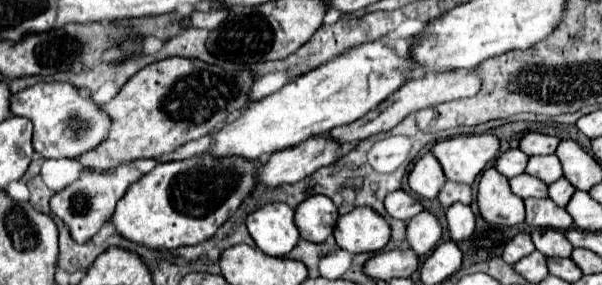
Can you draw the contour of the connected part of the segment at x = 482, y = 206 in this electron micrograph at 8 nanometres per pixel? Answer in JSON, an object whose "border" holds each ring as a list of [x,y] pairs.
{"border":[[[487,168],[479,180],[477,202],[481,216],[489,224],[497,226],[515,226],[525,220],[525,206],[519,196],[509,188],[509,178]]]}

